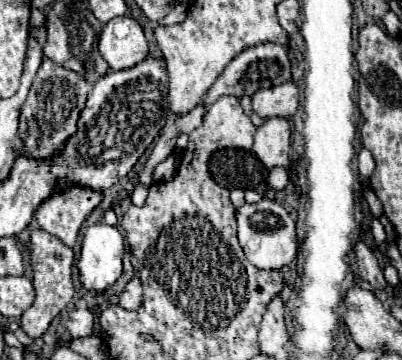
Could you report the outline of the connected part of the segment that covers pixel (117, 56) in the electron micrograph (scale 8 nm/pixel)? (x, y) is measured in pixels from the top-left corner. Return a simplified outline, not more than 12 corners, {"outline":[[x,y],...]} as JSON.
{"outline":[[134,18],[104,24],[98,52],[110,70],[148,56],[148,40]]}

